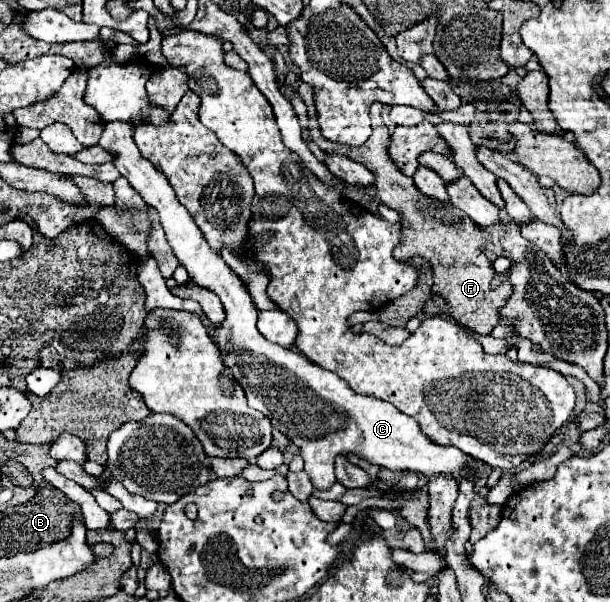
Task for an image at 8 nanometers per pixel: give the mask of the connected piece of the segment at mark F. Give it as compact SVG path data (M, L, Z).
M302 83L298 93L307 107L309 117L308 129L313 141L319 145L321 151L327 153L341 153L351 157L353 161L363 163L373 175L375 175L375 187L377 197L391 209L395 209L401 217L403 225L403 239L395 247L393 255L397 259L409 259L409 257L423 257L433 267L433 295L439 293L449 303L449 313L459 323L475 329L481 335L491 335L493 327L499 321L499 309L507 303L507 297L511 297L511 283L507 281L507 271L501 275L501 283L497 289L491 287L495 273L493 263L483 253L485 243L489 243L489 235L483 227L473 225L471 217L467 217L461 209L455 209L455 205L439 205L439 201L431 201L431 197L423 197L419 189L415 189L415 183L411 177L405 177L397 165L389 159L387 147L389 147L389 129L385 127L381 119L381 103L371 105L371 121L373 121L373 133L365 141L365 145L359 145L351 149L351 145L339 145L331 142L321 134L317 126L318 116L314 105L313 88Z

